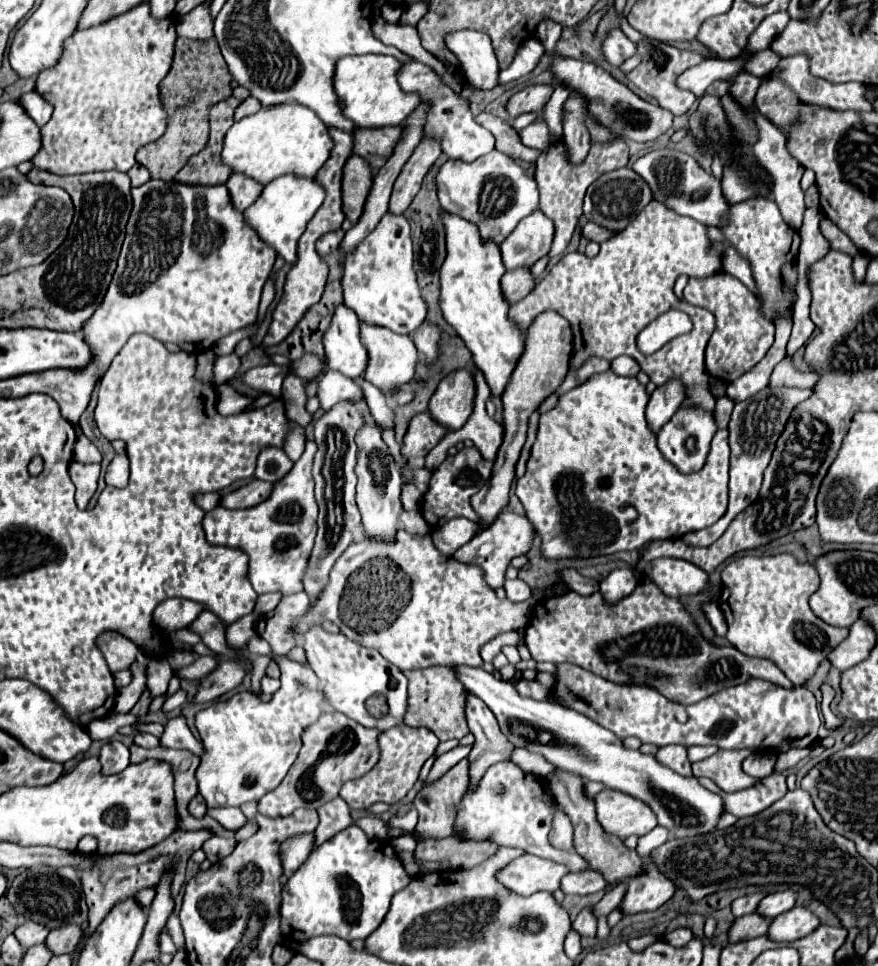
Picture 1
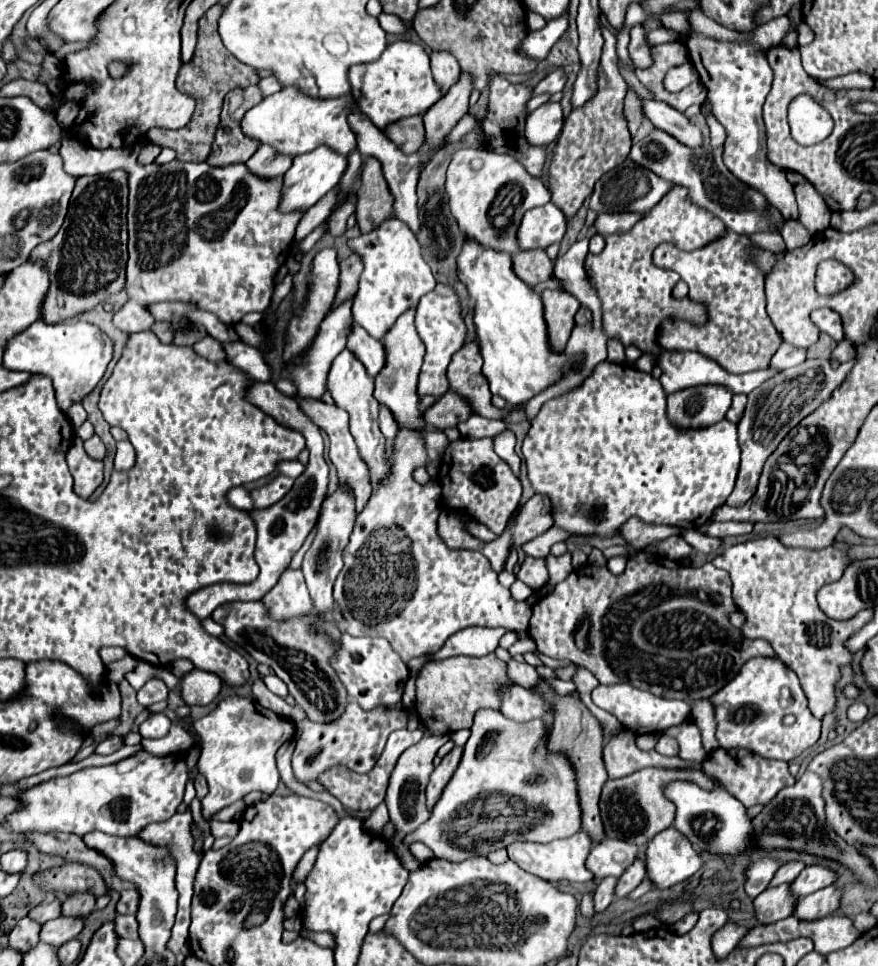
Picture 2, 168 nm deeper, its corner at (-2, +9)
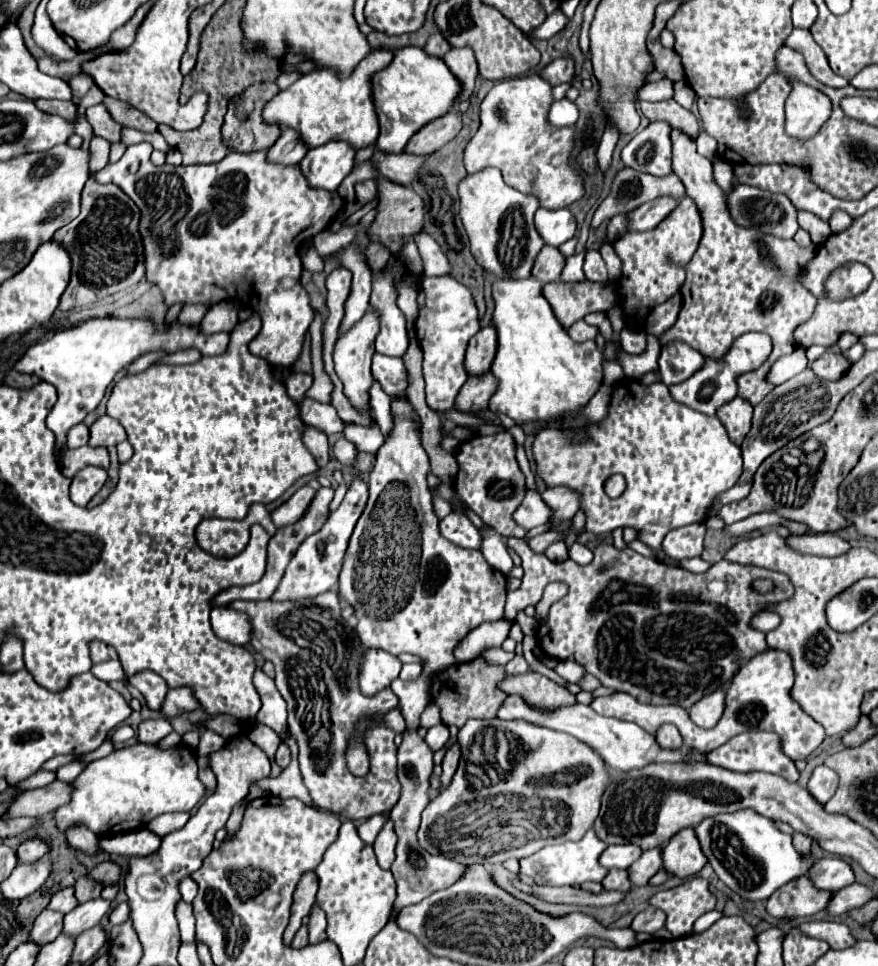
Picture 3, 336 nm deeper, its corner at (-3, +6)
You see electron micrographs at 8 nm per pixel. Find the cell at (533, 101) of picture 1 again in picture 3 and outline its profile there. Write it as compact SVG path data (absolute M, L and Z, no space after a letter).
M570 56L552 60L548 66L544 66L542 78L548 80L552 86L572 82L572 78L574 78L574 60Z

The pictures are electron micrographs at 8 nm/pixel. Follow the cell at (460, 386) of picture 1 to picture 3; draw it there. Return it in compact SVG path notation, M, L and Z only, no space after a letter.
M490 324L482 328L468 344L466 350L466 370L468 374L484 374L484 370L490 370L494 354L496 354L496 328Z

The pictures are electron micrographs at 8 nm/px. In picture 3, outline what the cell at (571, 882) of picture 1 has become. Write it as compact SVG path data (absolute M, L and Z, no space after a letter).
M636 844L608 846L600 856L600 864L604 868L628 868L634 860L640 858L640 854L642 854L642 850Z

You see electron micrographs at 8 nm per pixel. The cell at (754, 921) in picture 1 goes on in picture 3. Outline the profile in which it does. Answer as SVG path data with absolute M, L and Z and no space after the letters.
M804 876L776 890L776 894L768 898L766 910L774 918L802 918L802 916L812 916L816 912L822 912L828 906L830 898L832 898L832 892L818 890L812 884L812 880Z

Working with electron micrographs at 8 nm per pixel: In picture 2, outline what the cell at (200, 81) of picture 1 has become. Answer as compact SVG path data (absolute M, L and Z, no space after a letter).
M217 3L215 7L211 7L201 19L199 19L199 33L197 33L197 43L201 43L201 57L191 59L189 63L183 63L177 75L177 89L191 95L195 99L195 113L191 117L191 121L187 123L187 127L181 127L177 131L171 129L151 129L147 133L147 139L151 145L157 147L169 147L177 153L179 161L205 161L209 151L211 151L211 143L215 139L215 131L219 125L219 113L221 113L221 105L223 105L223 97L225 93L229 93L231 89L237 87L249 87L255 85L259 81L257 71L253 67L247 67L245 63L241 63L239 59L235 59L225 45L221 43L221 37L217 33L217 19L223 11L223 5Z

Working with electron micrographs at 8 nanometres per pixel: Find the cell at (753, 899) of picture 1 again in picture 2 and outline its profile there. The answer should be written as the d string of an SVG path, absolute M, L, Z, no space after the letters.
M787 863L783 865L781 869L777 869L777 875L771 879L769 887L777 887L777 885L783 885L783 883L791 883L803 869L805 865L803 863Z

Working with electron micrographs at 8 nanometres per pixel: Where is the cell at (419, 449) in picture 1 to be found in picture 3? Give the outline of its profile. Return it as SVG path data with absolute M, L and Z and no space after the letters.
M490 370L480 376L468 376L466 384L462 386L456 398L456 408L462 412L486 410L496 388L498 388L498 380Z

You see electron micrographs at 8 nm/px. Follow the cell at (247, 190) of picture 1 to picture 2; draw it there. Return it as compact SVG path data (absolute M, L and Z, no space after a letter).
M259 147L255 151L255 155L251 159L247 159L247 169L253 171L257 177L261 179L275 179L279 175L283 175L287 171L287 167L291 167L291 157L287 155L279 155L275 151L271 151L271 147Z

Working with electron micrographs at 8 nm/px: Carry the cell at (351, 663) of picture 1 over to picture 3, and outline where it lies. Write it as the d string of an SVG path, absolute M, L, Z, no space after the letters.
M368 648L362 670L360 670L362 692L372 696L372 694L380 692L382 688L390 686L390 682L394 678L398 678L400 666L402 666L402 662L396 656L384 652L384 650Z

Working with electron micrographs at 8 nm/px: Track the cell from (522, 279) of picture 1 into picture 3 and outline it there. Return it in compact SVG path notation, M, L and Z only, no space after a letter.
M544 246L534 262L534 268L532 268L532 276L542 282L542 284L548 284L552 280L558 280L560 278L560 272L566 264L566 258L562 256L562 252L554 246Z

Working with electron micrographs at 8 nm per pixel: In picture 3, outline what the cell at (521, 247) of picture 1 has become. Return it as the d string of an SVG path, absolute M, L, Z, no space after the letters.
M568 208L538 210L536 212L536 230L546 244L560 246L576 234L576 218Z

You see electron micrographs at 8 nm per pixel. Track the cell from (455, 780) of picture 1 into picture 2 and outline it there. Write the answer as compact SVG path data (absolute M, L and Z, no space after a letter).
M453 747L451 753L447 753L443 757L443 761L433 769L433 773L429 777L427 791L425 791L425 795L427 795L427 809L429 811L435 807L435 803L439 801L439 797L443 793L443 789L451 781L453 773L455 773L455 769L457 769L457 765L461 761L461 755L463 755L463 747Z

